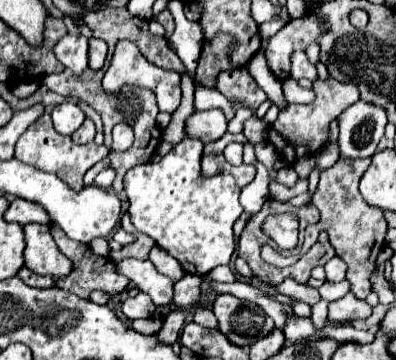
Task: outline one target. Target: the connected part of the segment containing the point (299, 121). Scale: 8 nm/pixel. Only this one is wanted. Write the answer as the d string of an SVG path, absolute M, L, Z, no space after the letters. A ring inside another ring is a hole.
M316 78L312 82L312 90L316 94L312 104L288 106L278 116L278 120L270 126L270 128L276 128L276 142L270 142L270 144L276 148L280 158L284 158L288 162L296 162L298 158L302 158L306 154L318 152L328 142L328 126L330 126L330 122L336 120L336 116L340 116L348 106L352 106L360 98L358 88L352 82L350 84L336 82L334 78L328 78L328 80Z

